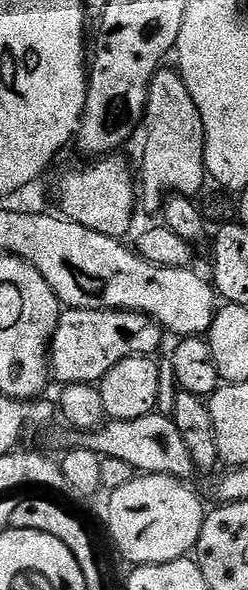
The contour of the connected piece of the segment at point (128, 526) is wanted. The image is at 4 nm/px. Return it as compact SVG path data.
M137 474L122 489L111 492L108 498L108 531L116 542L116 547L132 562L132 565L147 565L150 563L169 563L191 556L196 549L196 542L202 533L202 525L206 507L200 504L200 499L188 488L187 482L175 479L169 475Z

